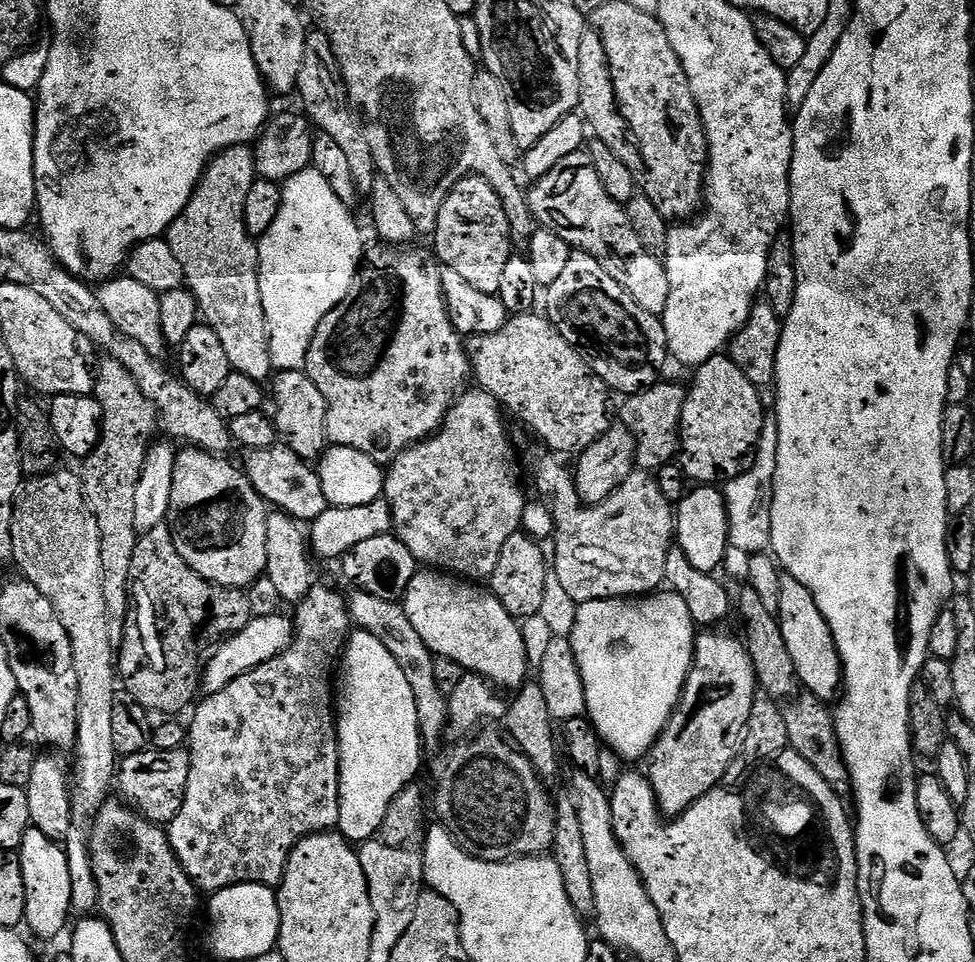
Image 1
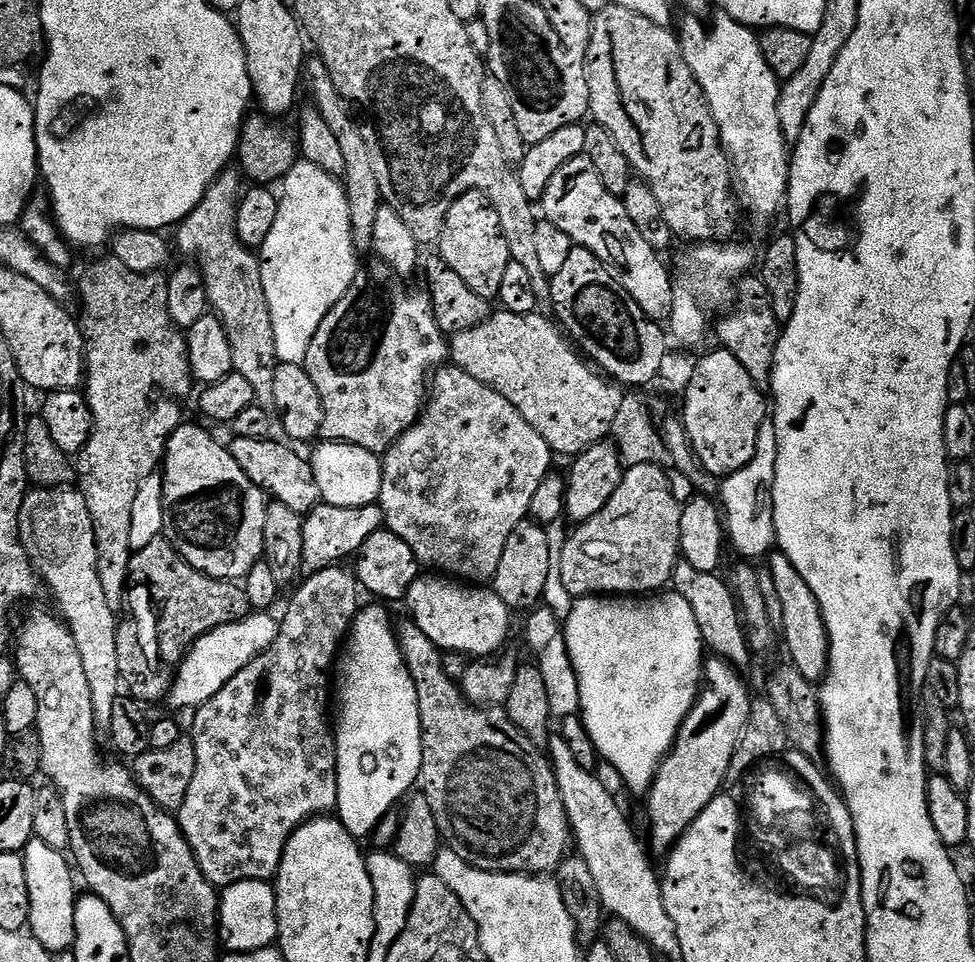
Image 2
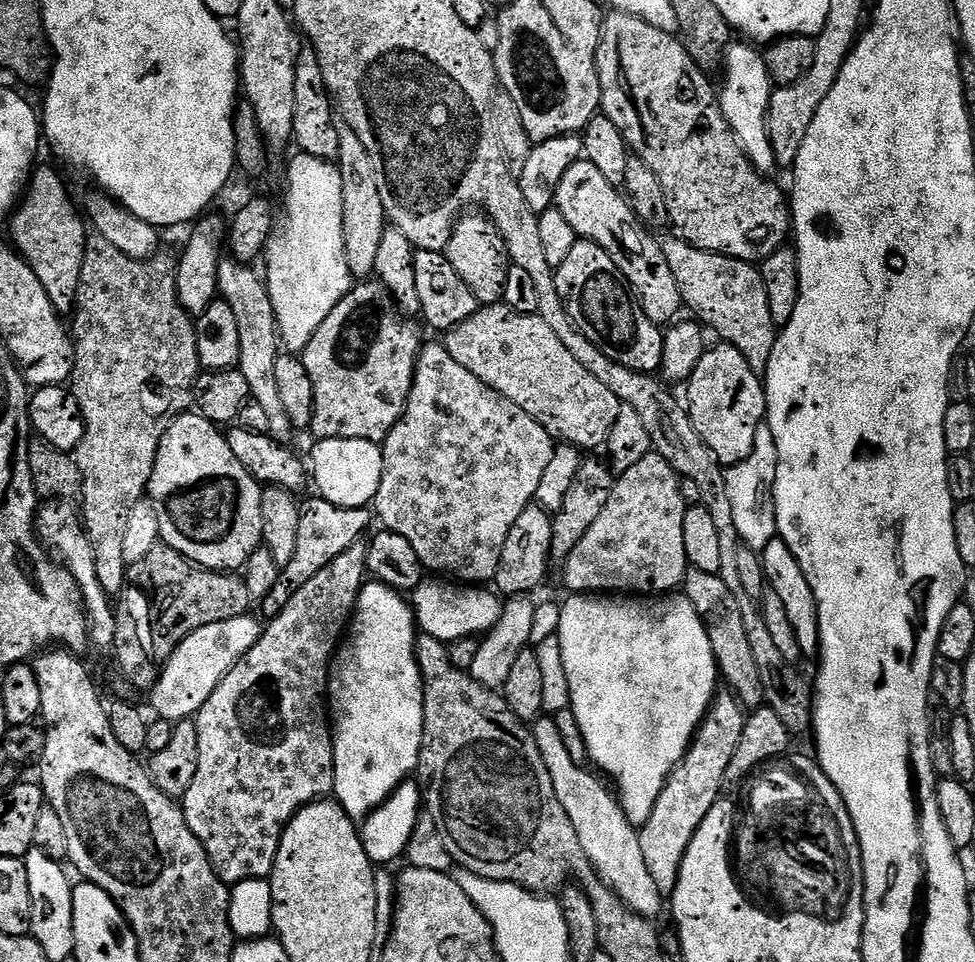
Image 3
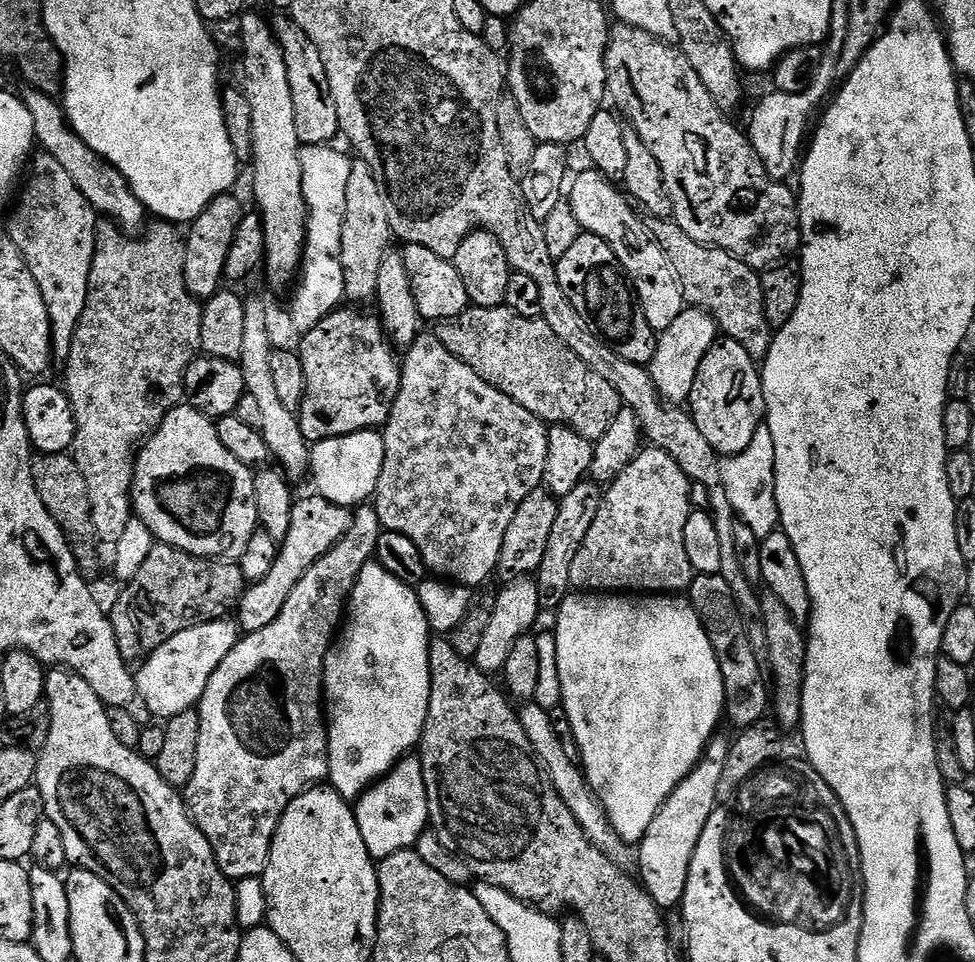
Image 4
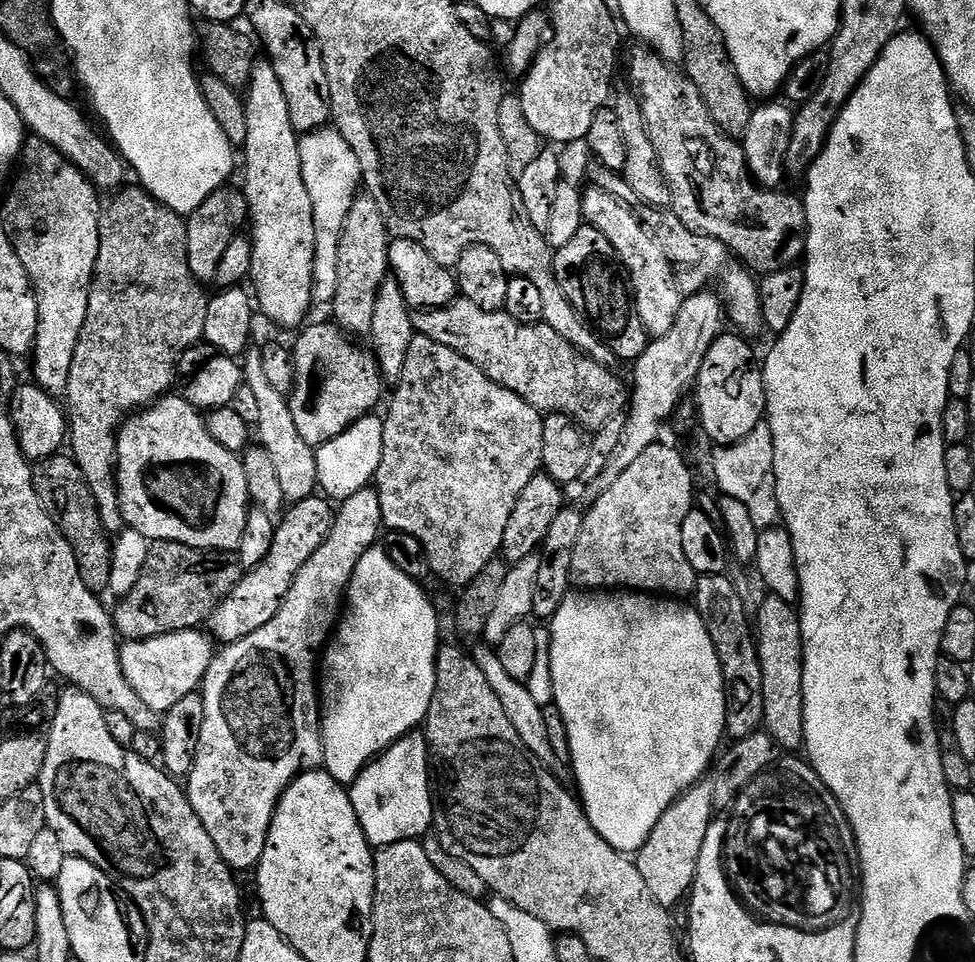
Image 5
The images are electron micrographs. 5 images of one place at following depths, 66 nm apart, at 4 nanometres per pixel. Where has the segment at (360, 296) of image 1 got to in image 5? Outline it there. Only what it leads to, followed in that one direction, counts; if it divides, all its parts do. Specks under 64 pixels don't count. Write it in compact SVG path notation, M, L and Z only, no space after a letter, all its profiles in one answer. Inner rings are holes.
M332 322L311 324L299 333L301 336L296 344L291 345L296 381L292 395L288 397L288 405L290 414L294 414L298 434L302 434L302 439L311 448L318 449L338 438L338 434L354 422L375 413L376 403L385 399L386 381L375 356L371 351L364 349L363 352L358 345L352 344L353 337L345 329Z

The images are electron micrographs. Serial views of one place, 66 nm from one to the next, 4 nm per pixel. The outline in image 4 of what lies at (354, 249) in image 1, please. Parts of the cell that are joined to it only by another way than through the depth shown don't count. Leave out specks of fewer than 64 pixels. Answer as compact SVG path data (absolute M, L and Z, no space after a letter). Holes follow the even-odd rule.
M305 144L300 149L300 162L302 194L308 207L308 234L304 237L304 258L295 285L296 293L292 296L292 324L297 333L303 334L337 311L345 299L342 222L346 214L346 181L350 178L352 160L344 157L336 146Z

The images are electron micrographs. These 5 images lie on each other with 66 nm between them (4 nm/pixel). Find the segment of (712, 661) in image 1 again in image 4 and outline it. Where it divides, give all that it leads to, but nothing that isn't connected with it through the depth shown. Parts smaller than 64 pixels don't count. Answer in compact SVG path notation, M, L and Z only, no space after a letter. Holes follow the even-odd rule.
M717 734L713 736L712 741L708 743L708 749L704 751L704 757L694 766L694 770L690 770L690 774L686 774L686 778L682 778L682 782L678 782L678 786L670 794L670 798L666 798L666 802L658 810L658 814L654 814L654 822L650 822L650 830L646 830L646 834L638 842L640 848L640 876L639 883L642 885L648 897L658 905L662 910L668 910L681 903L686 894L686 878L690 878L690 862L694 858L694 850L698 850L698 838L702 838L702 830L706 826L706 822L710 822L710 814L714 814L714 810L718 806L716 795L718 794L718 782L722 778L722 770L726 766L726 758L728 757L727 739L723 740L723 735Z

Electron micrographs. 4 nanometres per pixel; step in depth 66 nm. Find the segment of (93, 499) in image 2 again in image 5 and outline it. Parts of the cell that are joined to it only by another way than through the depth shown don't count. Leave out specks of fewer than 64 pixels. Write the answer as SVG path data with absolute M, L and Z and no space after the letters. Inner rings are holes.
M125 186L115 193L110 204L105 203L100 213L100 245L98 246L98 262L96 273L92 279L90 290L90 306L86 306L86 322L82 326L82 334L78 338L78 350L74 350L74 362L70 364L70 382L66 393L66 411L68 413L68 430L70 433L70 455L76 465L82 470L90 490L94 494L94 502L100 508L102 526L110 534L119 534L124 531L126 525L124 515L120 509L120 495L116 485L116 438L122 425L129 419L130 414L137 410L143 410L156 403L157 400L167 397L168 391L173 391L178 380L178 365L180 355L190 350L194 345L204 340L206 330L206 310L210 299L205 285L196 280L190 270L190 258L186 248L188 237L188 225L181 213L170 210L162 202L158 202L148 192L139 186Z

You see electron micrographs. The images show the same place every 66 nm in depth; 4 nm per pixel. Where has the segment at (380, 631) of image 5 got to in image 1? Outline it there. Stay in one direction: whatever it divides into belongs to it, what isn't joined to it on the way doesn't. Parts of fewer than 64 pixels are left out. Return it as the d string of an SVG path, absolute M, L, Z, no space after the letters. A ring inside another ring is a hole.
M353 631L349 635L348 643L344 645L342 672L343 668L344 681L341 684L339 681L338 684L338 715L336 717L336 735L340 737L340 823L338 831L345 840L359 846L373 839L379 833L382 826L382 818L386 818L386 810L390 806L390 802L394 802L396 795L417 779L416 771L420 768L420 744L422 745L422 737L414 690L410 690L410 682L406 682L406 674L402 674L402 666L398 666L398 662L394 662L394 654L390 654L390 650L382 644L378 637L370 632Z

